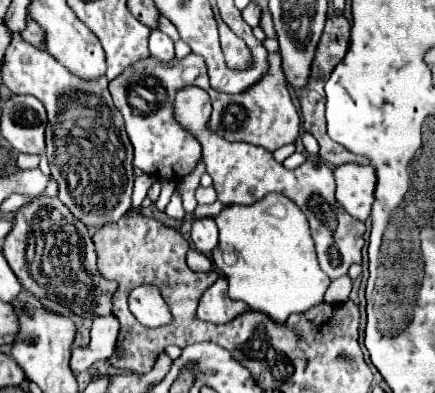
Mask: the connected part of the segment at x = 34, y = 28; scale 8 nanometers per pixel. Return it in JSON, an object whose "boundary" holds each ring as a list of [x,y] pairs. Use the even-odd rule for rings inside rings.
{"boundary":[[[27,17],[27,29],[21,33],[21,37],[27,41],[27,43],[31,43],[31,45],[35,45],[35,47],[45,47],[43,45],[43,31],[41,31],[41,27],[35,23],[35,21],[31,21],[31,17]]]}

